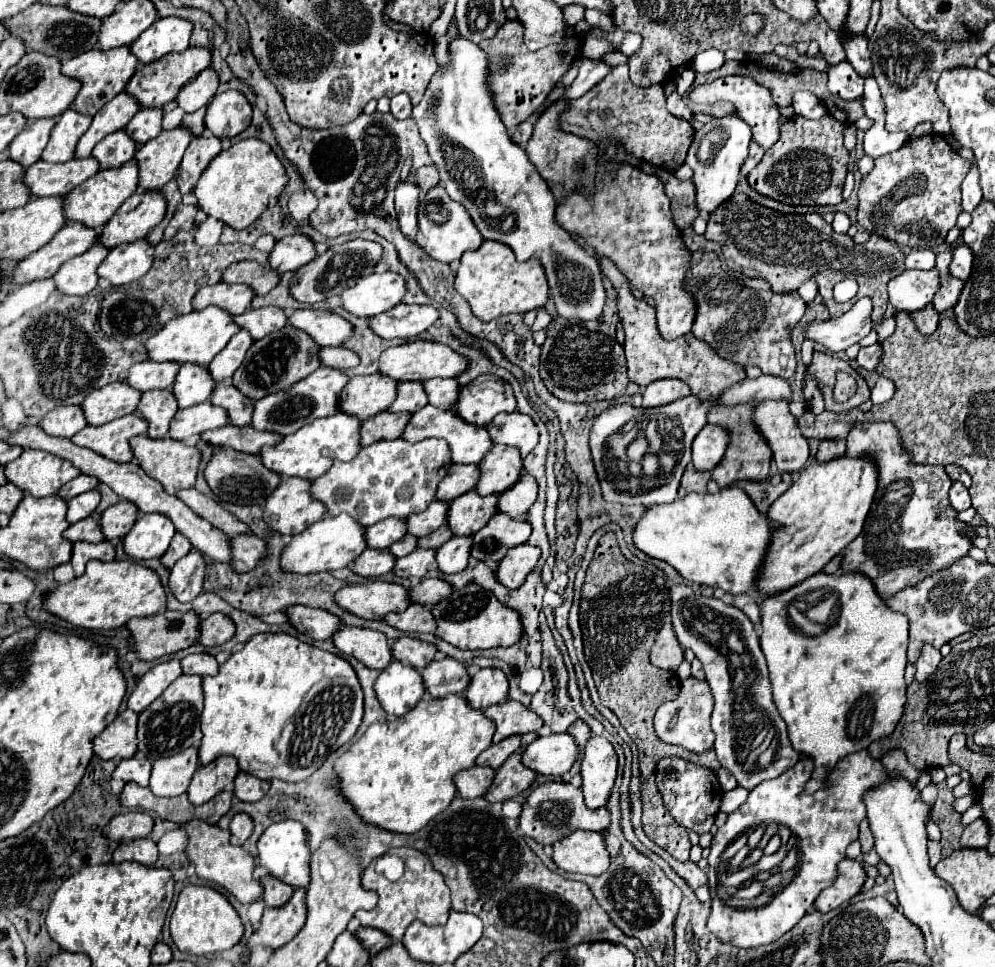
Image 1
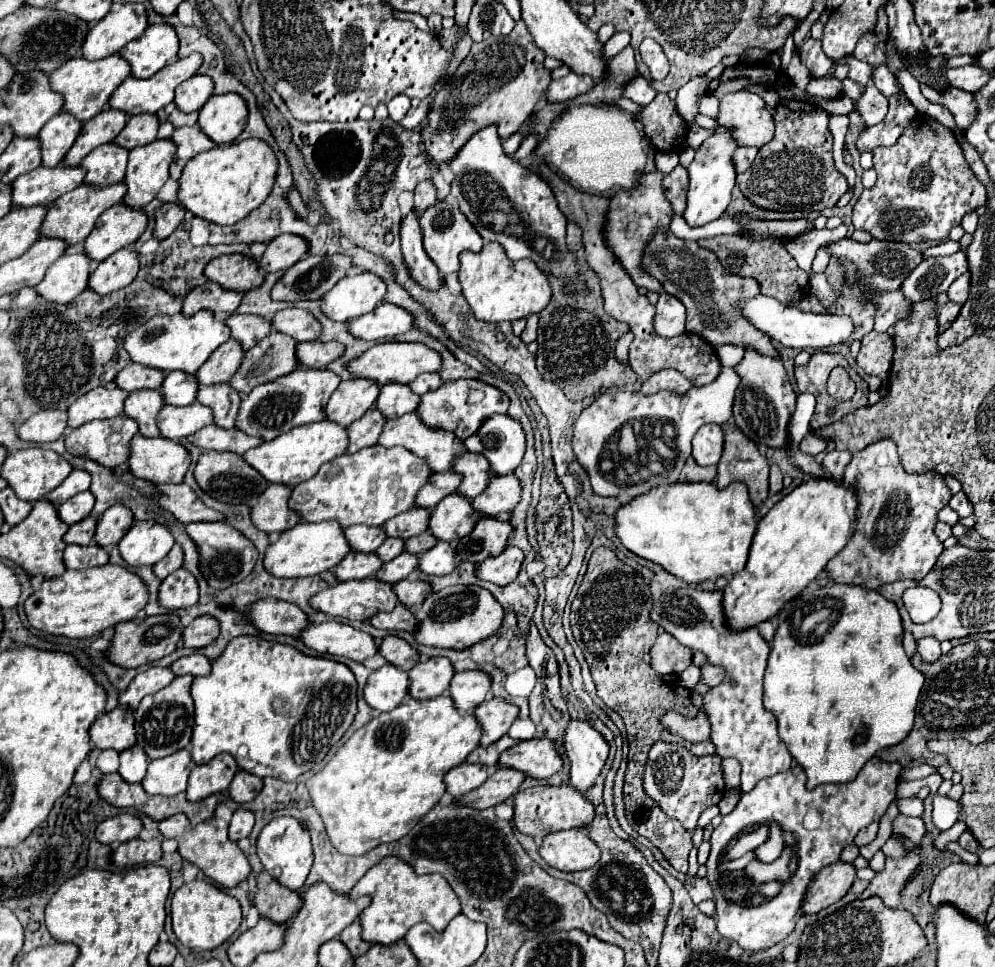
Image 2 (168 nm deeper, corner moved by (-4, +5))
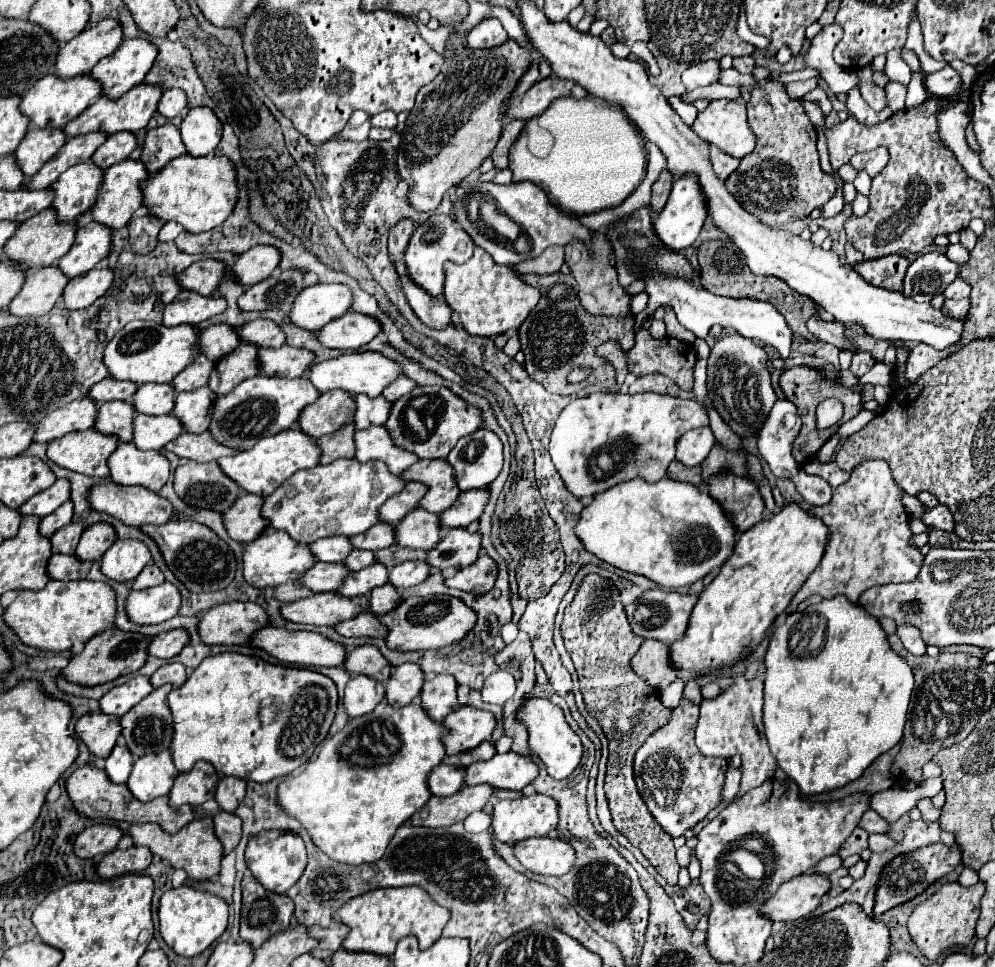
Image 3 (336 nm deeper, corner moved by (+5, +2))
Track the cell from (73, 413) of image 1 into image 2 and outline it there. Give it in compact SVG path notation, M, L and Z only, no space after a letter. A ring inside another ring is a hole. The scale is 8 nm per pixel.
M44 409L32 415L28 421L24 421L22 427L18 429L18 435L24 441L48 443L56 441L66 429L68 429L68 411Z

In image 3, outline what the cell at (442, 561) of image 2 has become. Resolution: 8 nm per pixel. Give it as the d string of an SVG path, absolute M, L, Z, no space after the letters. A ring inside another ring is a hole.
M407 562L407 564L397 564L395 568L389 570L389 584L395 586L397 590L401 588L411 588L421 584L429 576L427 562Z

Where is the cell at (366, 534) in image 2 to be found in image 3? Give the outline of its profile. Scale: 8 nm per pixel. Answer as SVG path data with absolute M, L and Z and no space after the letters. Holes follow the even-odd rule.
M331 536L327 540L317 540L309 544L311 554L319 562L343 562L351 552L351 544L347 544L347 536Z

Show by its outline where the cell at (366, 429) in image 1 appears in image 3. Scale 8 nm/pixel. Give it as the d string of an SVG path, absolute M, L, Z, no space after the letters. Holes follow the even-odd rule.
M347 424L339 432L333 432L331 436L321 436L317 440L317 446L321 448L319 464L331 464L337 458L353 458L355 456L353 434L355 434L355 426Z

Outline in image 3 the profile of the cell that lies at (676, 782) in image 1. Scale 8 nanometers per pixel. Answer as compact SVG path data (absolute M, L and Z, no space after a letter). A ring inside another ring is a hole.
M683 698L671 712L671 720L651 734L635 754L635 780L639 794L661 828L673 838L683 836L723 800L721 790L725 784L727 760L703 756L699 752L693 740L697 718L699 706Z

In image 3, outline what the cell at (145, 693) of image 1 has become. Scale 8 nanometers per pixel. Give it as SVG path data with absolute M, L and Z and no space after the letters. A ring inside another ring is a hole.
M135 676L129 682L111 688L101 700L99 708L103 714L113 714L113 716L123 716L127 714L135 704L139 704L145 696L149 696L153 690L151 682L147 676Z

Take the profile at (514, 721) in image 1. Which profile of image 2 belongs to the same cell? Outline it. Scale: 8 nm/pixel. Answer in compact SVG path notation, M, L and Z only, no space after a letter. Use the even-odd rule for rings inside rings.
M500 697L484 701L484 705L478 705L474 711L474 717L482 725L482 739L480 745L492 745L496 743L502 735L508 733L510 725L518 719L520 709Z

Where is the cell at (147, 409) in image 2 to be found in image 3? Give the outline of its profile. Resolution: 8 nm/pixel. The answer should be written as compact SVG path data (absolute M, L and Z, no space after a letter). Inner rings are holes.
M105 402L97 410L97 418L93 428L101 434L115 436L119 442L131 442L133 440L133 416L135 410L127 402Z

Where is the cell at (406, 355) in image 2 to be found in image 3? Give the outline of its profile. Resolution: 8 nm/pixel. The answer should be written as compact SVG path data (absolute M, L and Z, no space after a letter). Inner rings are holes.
M351 352L351 354L341 354L337 358L325 360L321 364L313 364L307 372L311 384L323 394L329 390L345 390L351 396L355 394L367 394L371 398L379 396L383 392L383 388L387 384L391 384L391 380L395 380L397 376L401 376L401 368L397 362L387 360L385 356L381 356L379 352ZM357 356L357 358L351 358Z

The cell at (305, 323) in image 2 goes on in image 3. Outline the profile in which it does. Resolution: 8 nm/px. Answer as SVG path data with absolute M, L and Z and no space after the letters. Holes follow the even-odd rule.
M251 320L239 328L241 342L255 344L259 348L281 348L285 344L285 334L273 320Z

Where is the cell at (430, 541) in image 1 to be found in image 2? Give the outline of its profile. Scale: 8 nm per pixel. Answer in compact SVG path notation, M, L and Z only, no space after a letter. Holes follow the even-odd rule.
M424 531L424 533L408 539L404 545L406 545L406 551L412 551L412 553L420 555L420 553L426 553L428 549L432 549L436 543L438 543L438 539L432 533Z

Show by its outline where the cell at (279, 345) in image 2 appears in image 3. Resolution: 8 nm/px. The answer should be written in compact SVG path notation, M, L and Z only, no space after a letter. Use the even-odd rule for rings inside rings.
M239 344L231 354L219 360L209 376L209 388L215 394L227 394L235 388L235 384L243 382L245 378L257 376L259 368L255 368L255 348L253 344Z

